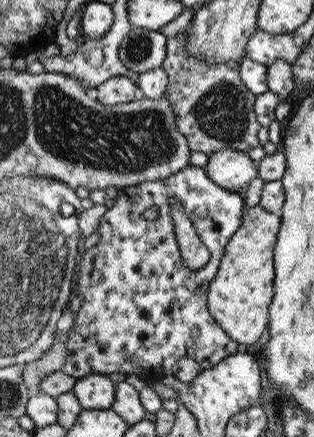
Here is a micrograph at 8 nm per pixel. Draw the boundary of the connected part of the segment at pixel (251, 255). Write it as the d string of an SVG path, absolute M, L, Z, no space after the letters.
M261 205L245 206L245 216L241 217L241 226L237 236L229 239L229 252L221 260L221 272L217 271L217 280L213 279L213 288L208 290L208 311L217 316L217 324L236 340L253 349L255 342L267 330L267 322L273 300L273 246L277 230L281 226L279 216L267 212Z

